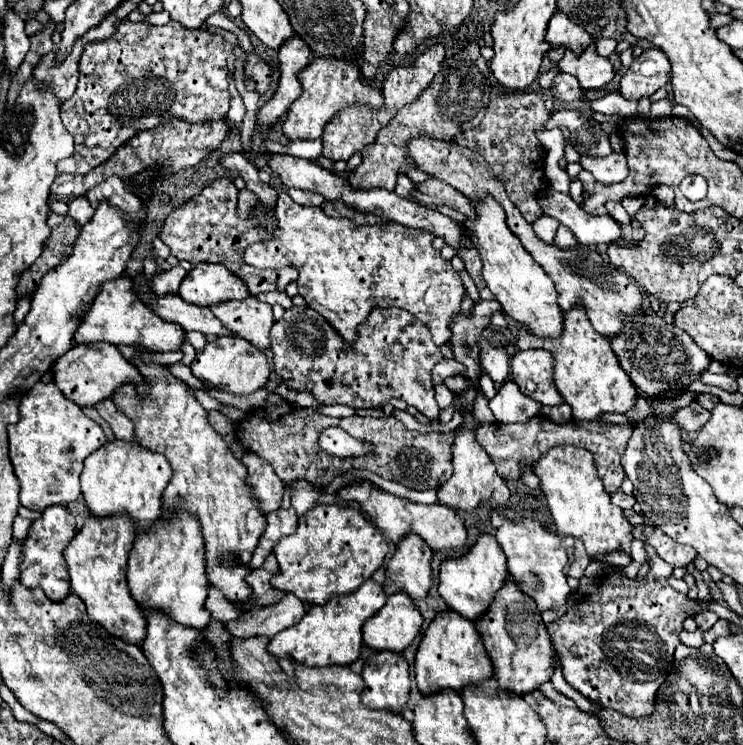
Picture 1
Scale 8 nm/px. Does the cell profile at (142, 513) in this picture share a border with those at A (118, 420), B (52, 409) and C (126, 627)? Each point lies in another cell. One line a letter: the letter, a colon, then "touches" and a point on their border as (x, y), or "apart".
A: touches (123, 440)
B: touches (83, 465)
C: touches (115, 515)

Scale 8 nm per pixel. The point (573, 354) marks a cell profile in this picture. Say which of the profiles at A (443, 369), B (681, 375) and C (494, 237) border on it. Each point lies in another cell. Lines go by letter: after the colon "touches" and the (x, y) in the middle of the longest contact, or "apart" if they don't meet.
A: apart
B: touches (622, 367)
C: touches (545, 336)

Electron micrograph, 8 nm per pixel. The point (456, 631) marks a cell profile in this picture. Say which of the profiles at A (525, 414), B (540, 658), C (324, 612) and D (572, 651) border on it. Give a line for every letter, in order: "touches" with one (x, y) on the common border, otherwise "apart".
A: apart
B: touches (484, 647)
C: apart
D: apart

